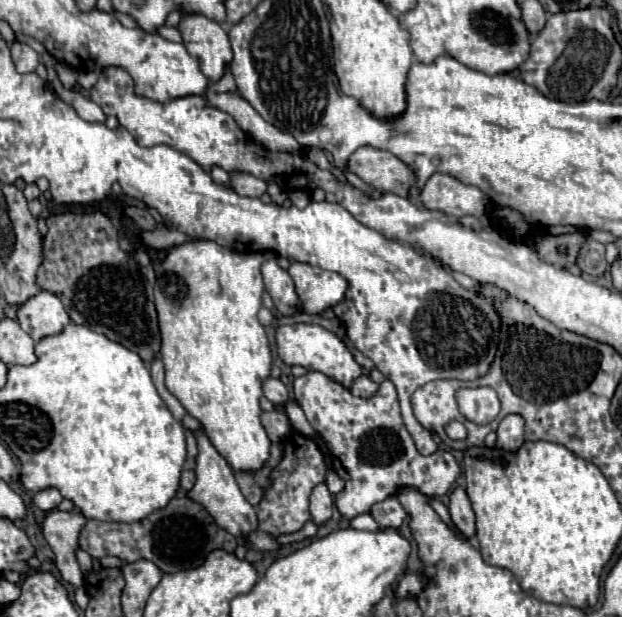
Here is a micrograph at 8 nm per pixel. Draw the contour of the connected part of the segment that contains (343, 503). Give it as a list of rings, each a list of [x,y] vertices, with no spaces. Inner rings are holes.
[[[307,372],[293,380],[295,400],[301,404],[309,424],[323,436],[331,452],[333,470],[345,480],[345,490],[335,496],[335,504],[345,518],[369,512],[375,502],[395,494],[399,486],[413,486],[425,496],[445,496],[461,476],[461,466],[447,450],[433,456],[417,452],[401,412],[395,386],[385,380],[373,398],[357,398],[345,386],[321,372]]]

